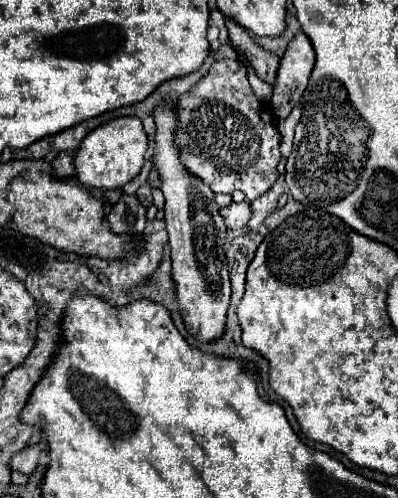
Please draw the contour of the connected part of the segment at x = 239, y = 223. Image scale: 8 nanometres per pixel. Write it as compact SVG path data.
M240 202L240 204L230 204L226 208L220 210L222 218L224 218L224 224L228 230L234 230L234 228L244 228L248 218L250 218L250 206L248 202Z

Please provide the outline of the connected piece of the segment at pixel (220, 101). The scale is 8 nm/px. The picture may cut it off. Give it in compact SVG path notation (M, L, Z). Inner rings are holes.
M216 60L208 74L200 78L186 94L176 100L178 112L178 130L176 130L176 146L180 148L180 158L184 168L200 178L212 192L232 194L234 190L244 192L246 200L254 200L262 196L278 178L278 162L280 162L280 134L272 122L272 110L258 102L254 96L246 68L240 60Z

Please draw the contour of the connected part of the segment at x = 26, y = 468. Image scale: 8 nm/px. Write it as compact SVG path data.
M34 444L24 448L20 454L16 454L12 458L12 470L20 470L22 474L32 474L34 468L38 466L38 462L48 454L48 444Z

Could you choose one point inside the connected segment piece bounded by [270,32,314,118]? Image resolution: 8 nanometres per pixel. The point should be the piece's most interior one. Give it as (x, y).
(298, 61)

